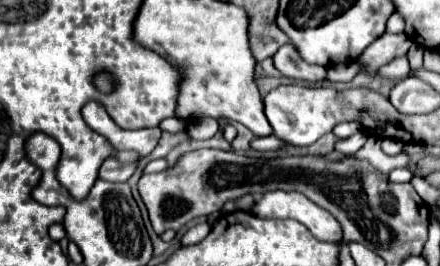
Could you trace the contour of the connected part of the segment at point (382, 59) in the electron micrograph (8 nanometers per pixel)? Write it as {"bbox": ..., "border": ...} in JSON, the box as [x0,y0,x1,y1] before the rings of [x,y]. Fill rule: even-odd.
{"bbox":[359,32,409,72],"border":[[[385,32],[361,54],[359,62],[363,66],[363,72],[377,72],[381,66],[391,62],[393,58],[407,54],[407,50],[409,50],[409,38],[405,34]]]}

